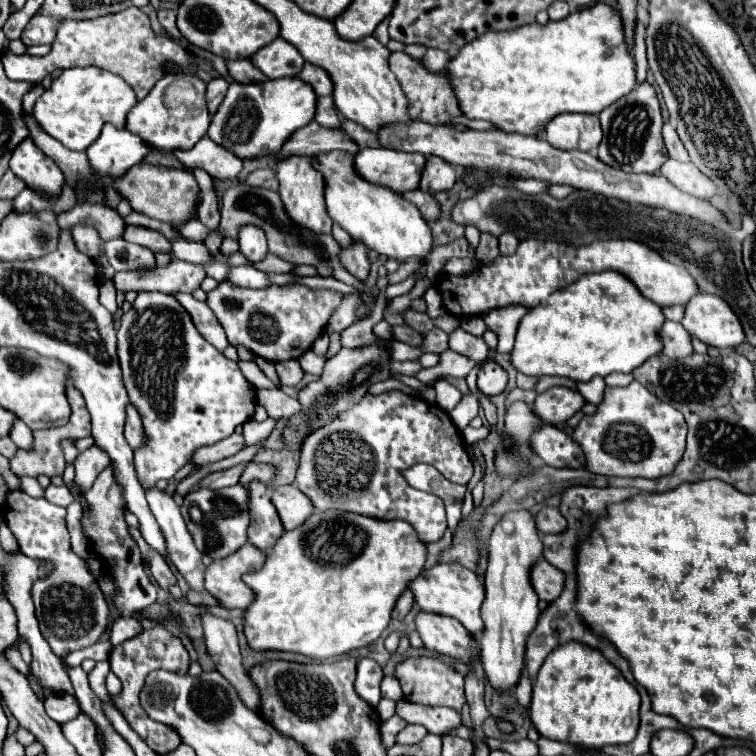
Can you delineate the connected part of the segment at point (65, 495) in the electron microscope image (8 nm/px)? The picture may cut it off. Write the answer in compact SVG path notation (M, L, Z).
M49 484L45 488L43 498L49 500L51 504L57 504L57 506L63 506L63 508L67 508L73 502L73 494L69 492L67 486L53 486L53 484Z

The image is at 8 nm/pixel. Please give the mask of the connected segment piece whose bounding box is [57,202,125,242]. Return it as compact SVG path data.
M79 202L73 210L63 212L57 218L59 218L59 224L61 224L63 230L67 230L75 224L93 226L99 232L101 240L105 240L105 242L121 238L123 230L125 230L125 222L121 220L121 216L115 210L111 210L109 206L103 206L103 204Z

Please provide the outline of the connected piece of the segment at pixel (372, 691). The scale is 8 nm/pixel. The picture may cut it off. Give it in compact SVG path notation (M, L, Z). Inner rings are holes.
M363 658L357 664L357 678L355 678L355 692L367 702L367 704L379 704L381 692L379 684L383 678L383 670L375 660Z

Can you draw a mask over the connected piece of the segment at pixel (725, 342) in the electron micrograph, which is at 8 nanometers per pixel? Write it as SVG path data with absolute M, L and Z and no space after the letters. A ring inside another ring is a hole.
M697 292L685 304L683 328L701 342L715 348L737 348L743 340L743 328L725 300L713 294Z

